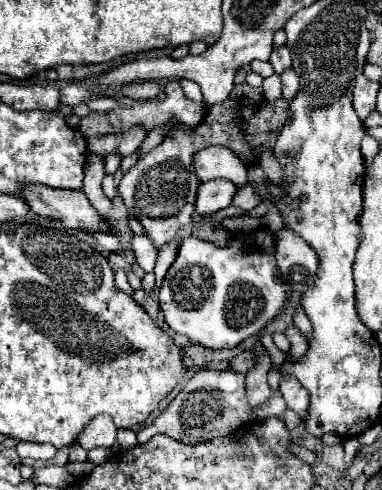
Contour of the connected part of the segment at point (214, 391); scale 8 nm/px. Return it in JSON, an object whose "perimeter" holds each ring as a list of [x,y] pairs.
{"perimeter":[[[200,370],[180,394],[168,404],[168,408],[150,424],[138,430],[138,444],[148,442],[156,434],[166,434],[184,444],[202,444],[220,436],[230,436],[250,422],[252,406],[246,396],[244,374],[234,370]]]}

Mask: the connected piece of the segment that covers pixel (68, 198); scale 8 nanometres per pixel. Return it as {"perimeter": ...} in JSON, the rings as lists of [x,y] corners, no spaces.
{"perimeter":[[[44,186],[24,188],[24,200],[38,216],[46,216],[62,222],[66,228],[76,228],[84,232],[110,232],[108,226],[96,210],[90,206],[82,190],[56,190]]]}

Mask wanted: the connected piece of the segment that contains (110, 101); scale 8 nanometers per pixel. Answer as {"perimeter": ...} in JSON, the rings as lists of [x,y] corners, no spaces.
{"perimeter":[[[100,96],[100,98],[92,98],[92,100],[86,100],[86,104],[90,106],[92,112],[94,112],[94,110],[98,110],[98,112],[108,112],[108,110],[114,110],[114,108],[120,106],[120,102],[118,102],[116,98],[104,98],[104,96]]]}

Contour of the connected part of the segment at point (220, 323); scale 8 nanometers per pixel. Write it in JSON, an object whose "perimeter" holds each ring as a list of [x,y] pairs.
{"perimeter":[[[270,232],[266,234],[266,246],[256,248],[252,244],[244,252],[232,248],[232,238],[222,248],[214,242],[200,240],[194,234],[184,236],[178,256],[158,294],[160,310],[168,326],[196,344],[222,350],[238,346],[242,340],[258,334],[266,324],[270,324],[286,308],[288,290],[278,278],[274,236]]]}

